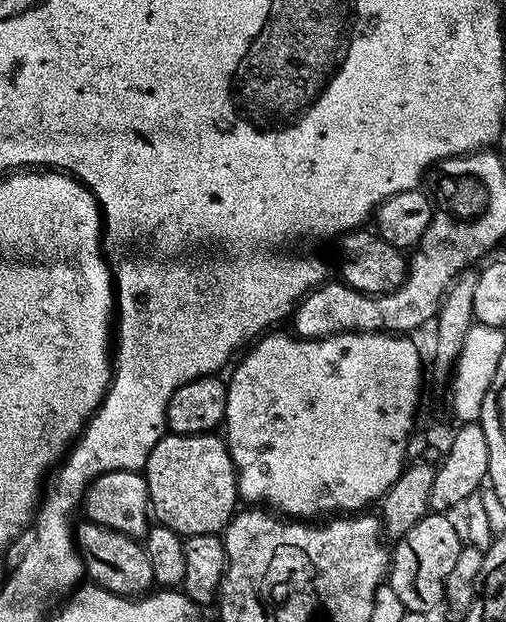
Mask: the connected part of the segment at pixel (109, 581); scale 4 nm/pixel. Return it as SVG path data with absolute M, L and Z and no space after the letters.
M83 523L75 530L75 544L83 559L86 576L94 584L122 597L140 598L155 585L146 548L136 538L126 537L103 525Z

